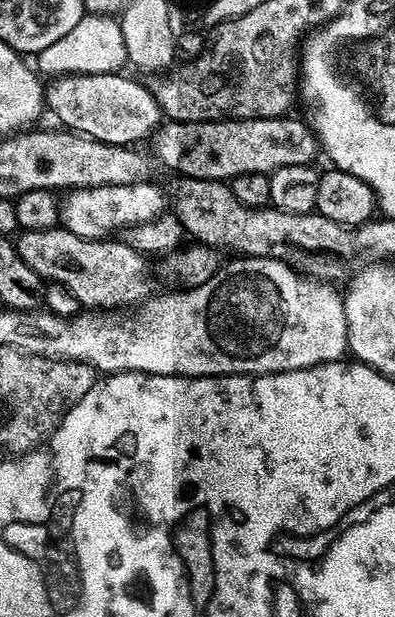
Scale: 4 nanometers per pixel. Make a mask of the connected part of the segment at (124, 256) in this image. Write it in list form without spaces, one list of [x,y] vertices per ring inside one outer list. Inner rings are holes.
[[[55,228],[52,230],[22,230],[17,235],[16,245],[18,255],[44,280],[50,278],[59,282],[82,308],[114,308],[110,306],[126,306],[143,301],[146,290],[146,262],[141,253],[133,250],[117,240],[99,240],[96,238],[81,238],[72,232]]]

